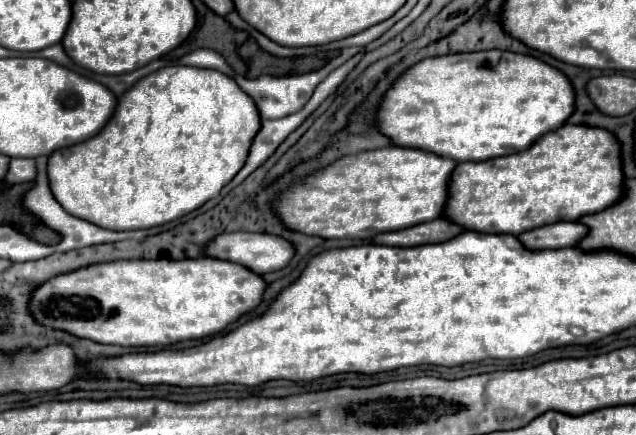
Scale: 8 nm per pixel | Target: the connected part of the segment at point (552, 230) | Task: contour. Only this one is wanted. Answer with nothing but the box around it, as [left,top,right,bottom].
[517,221,587,251]

